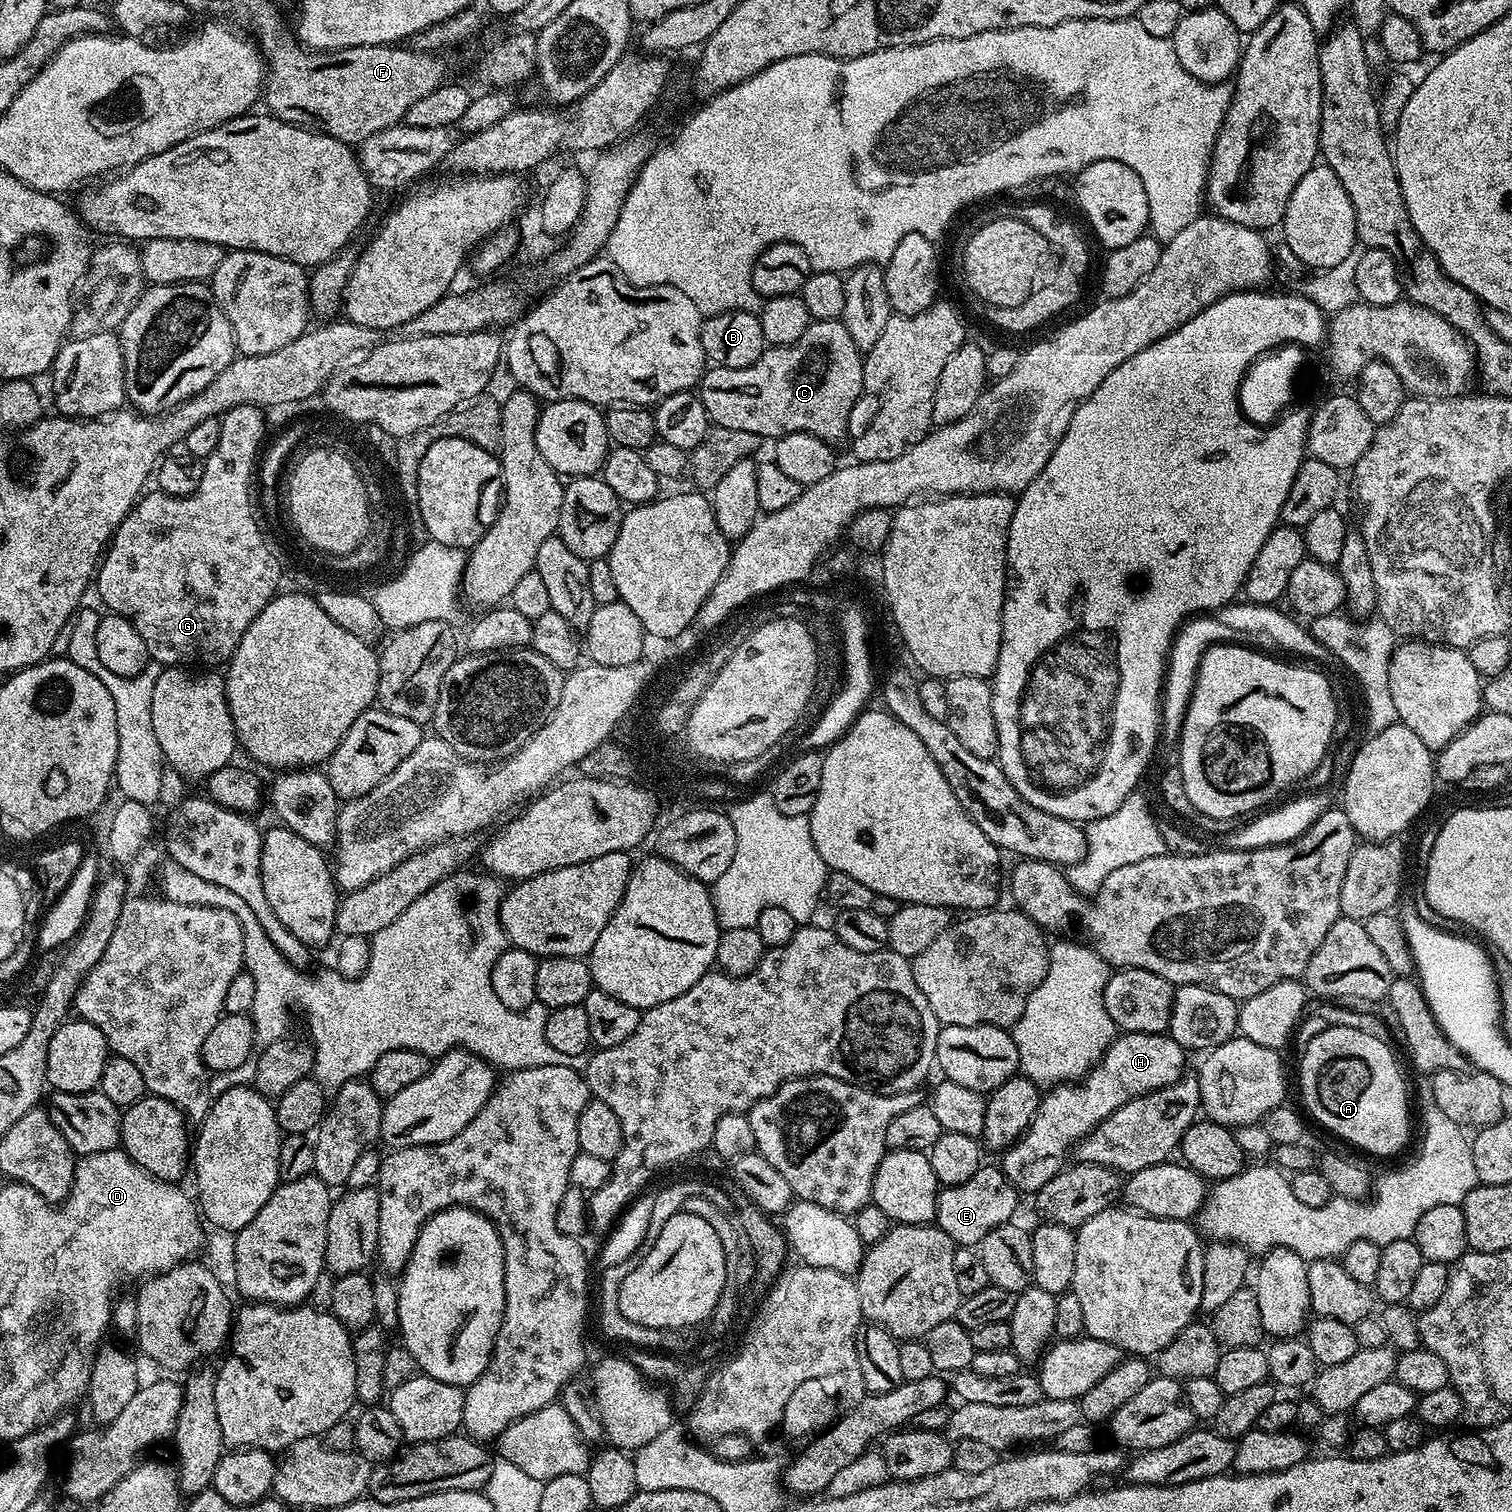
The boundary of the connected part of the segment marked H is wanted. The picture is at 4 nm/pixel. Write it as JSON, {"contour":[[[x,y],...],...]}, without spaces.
{"contour":[[[1125,1032],[1117,1035],[1087,1079],[1075,1086],[1053,1087],[1049,1091],[1052,1093],[1041,1099],[1027,1132],[1003,1153],[1005,1178],[1021,1193],[1035,1194],[1066,1167],[1067,1156],[1082,1137],[1089,1136],[1118,1106],[1135,1096],[1178,1082],[1186,1072],[1184,1056],[1186,1049],[1167,1034]]]}

